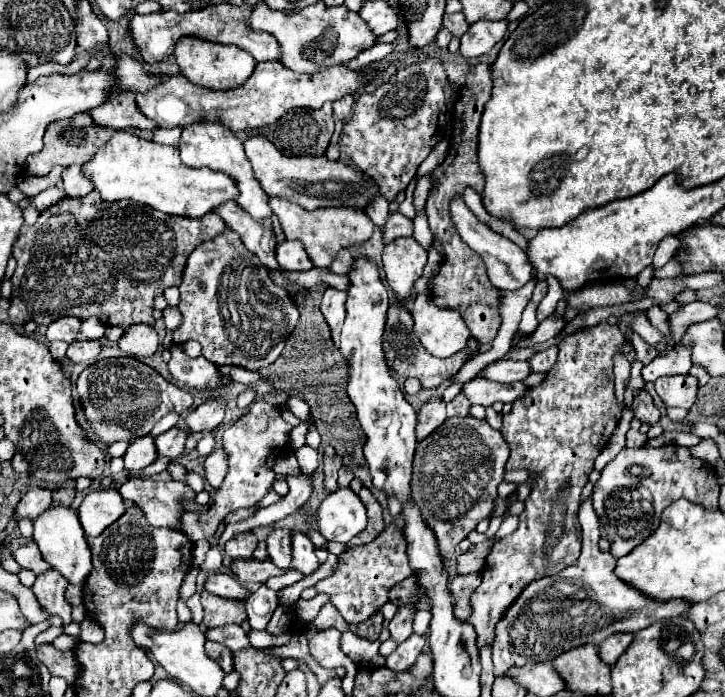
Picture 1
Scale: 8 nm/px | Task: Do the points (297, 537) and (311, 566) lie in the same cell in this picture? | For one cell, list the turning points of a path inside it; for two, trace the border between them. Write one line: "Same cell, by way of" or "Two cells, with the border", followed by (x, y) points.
Same cell, by way of (302, 554)

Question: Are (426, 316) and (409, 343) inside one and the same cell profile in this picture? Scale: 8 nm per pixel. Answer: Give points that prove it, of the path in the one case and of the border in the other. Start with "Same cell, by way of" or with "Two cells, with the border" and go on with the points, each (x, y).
Two cells, with the border (408, 308), (414, 322), (414, 333), (419, 338), (419, 342), (425, 347), (425, 350), (437, 358), (447, 358)

